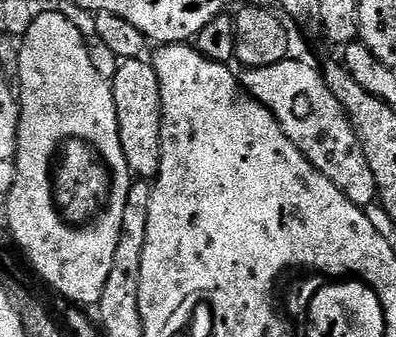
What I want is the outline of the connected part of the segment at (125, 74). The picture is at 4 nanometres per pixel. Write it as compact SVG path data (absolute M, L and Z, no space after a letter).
M144 58L127 59L111 77L115 101L117 131L123 146L125 164L138 178L149 181L156 178L161 160L161 98L159 81L153 65Z

